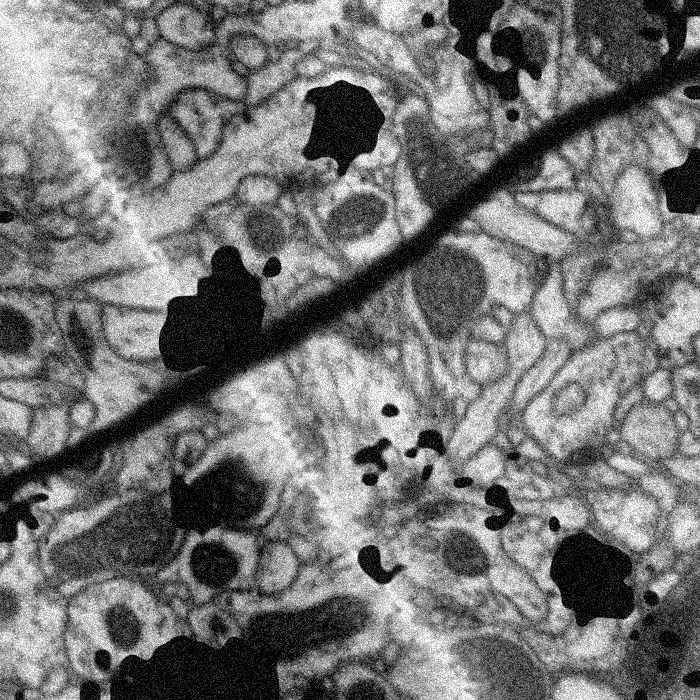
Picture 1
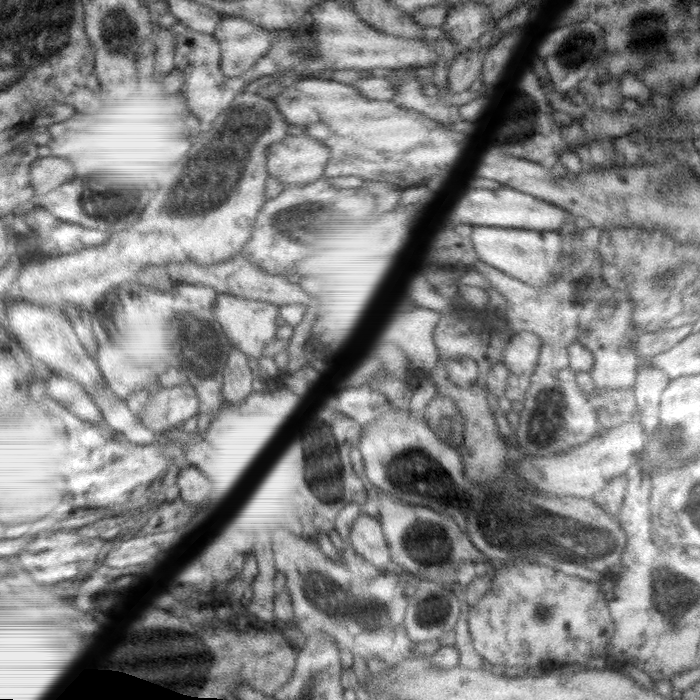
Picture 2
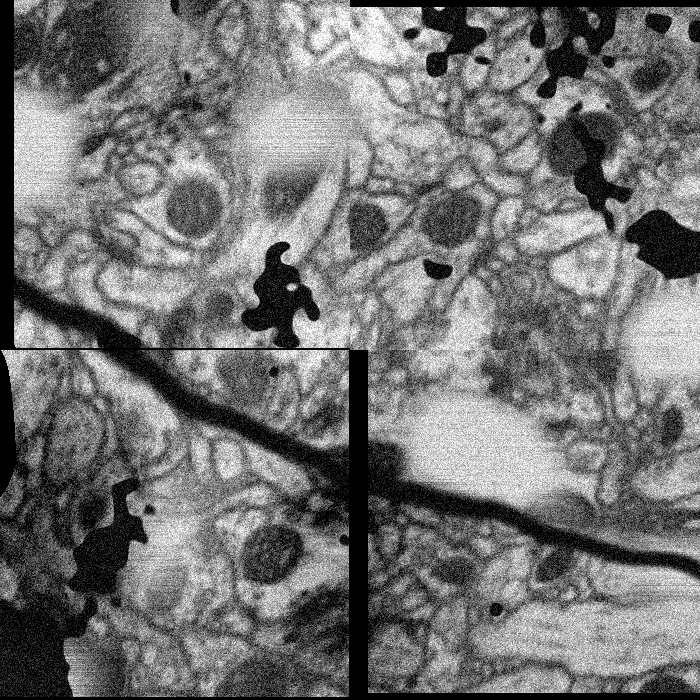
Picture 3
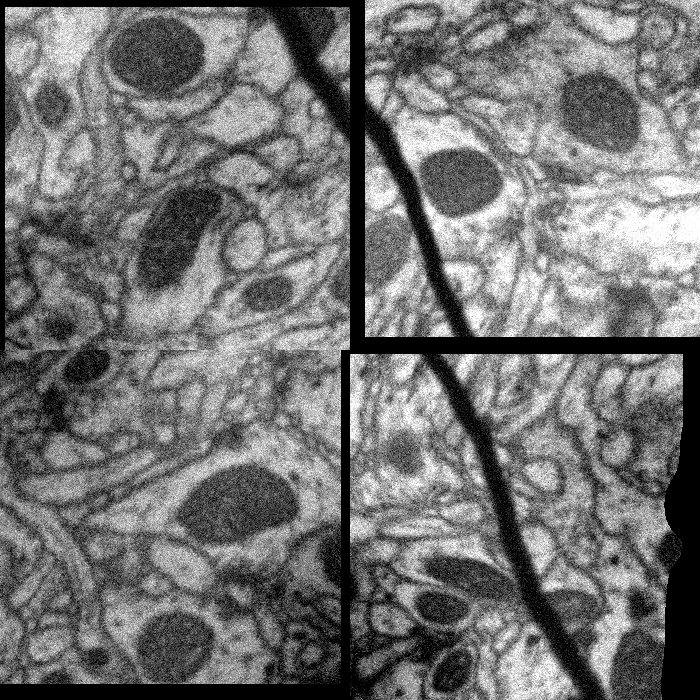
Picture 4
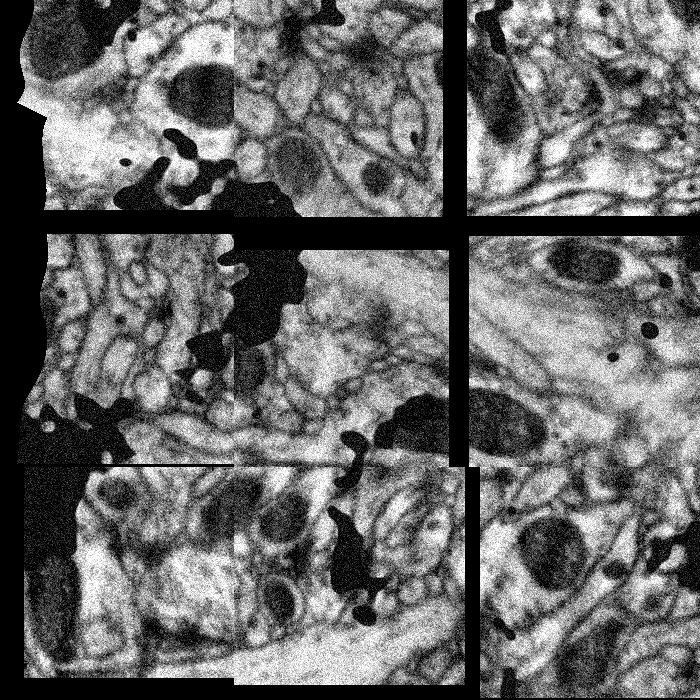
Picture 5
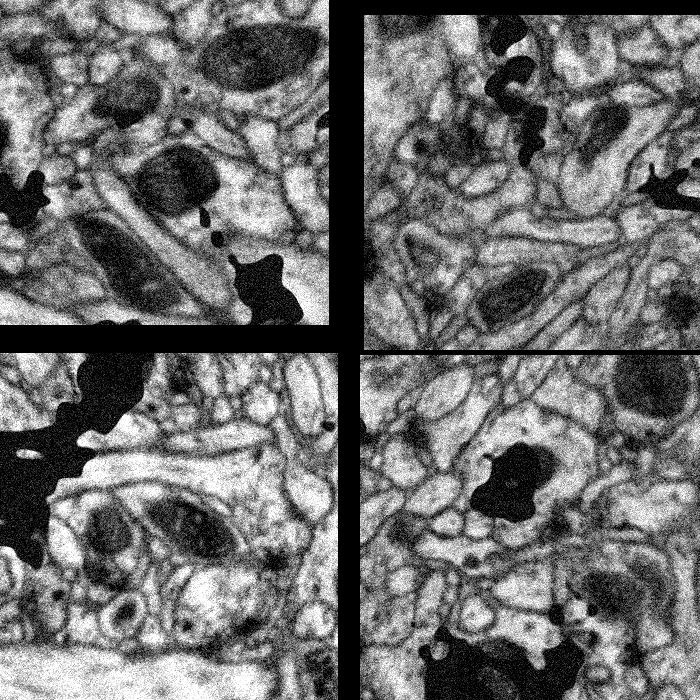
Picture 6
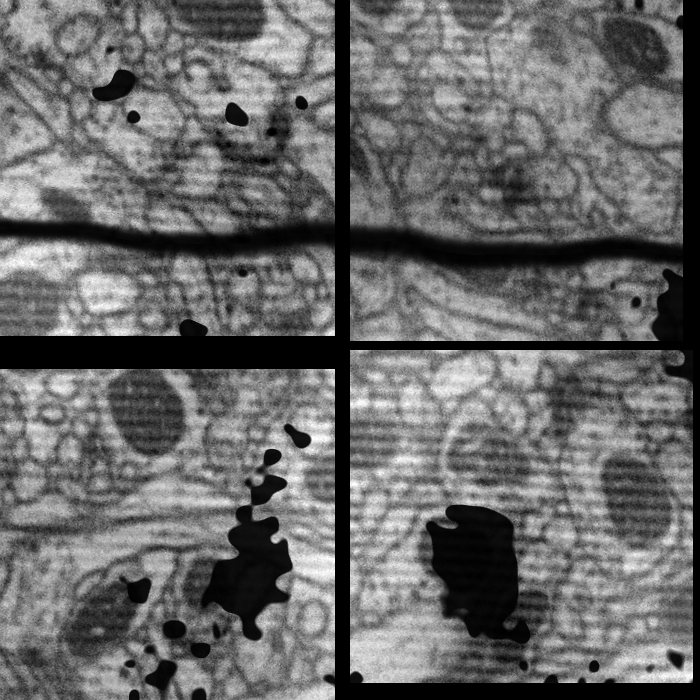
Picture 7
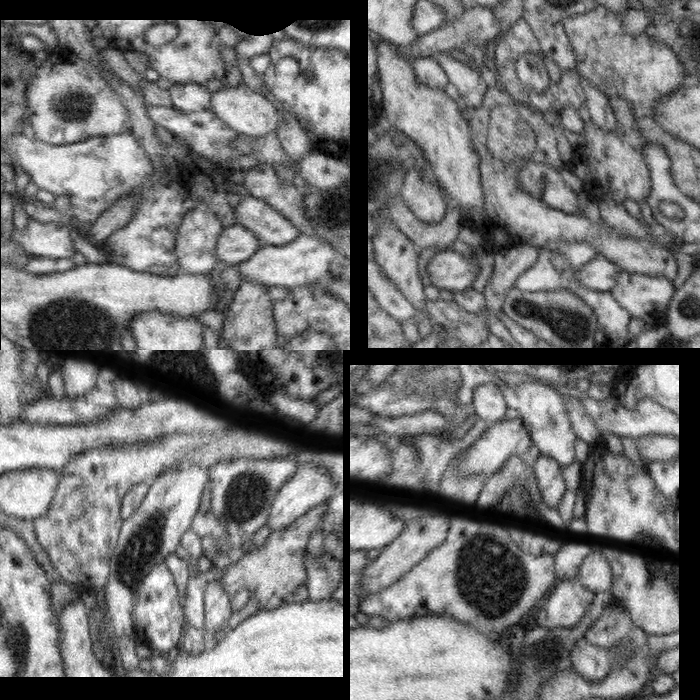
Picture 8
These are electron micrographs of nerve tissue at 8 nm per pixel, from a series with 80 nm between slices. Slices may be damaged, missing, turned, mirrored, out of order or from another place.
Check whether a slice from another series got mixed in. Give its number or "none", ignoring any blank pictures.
none

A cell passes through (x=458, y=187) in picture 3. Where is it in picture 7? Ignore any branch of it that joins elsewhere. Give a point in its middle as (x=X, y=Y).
(x=201, y=174)

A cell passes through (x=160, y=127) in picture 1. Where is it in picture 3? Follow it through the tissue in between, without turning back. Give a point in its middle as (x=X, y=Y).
(x=521, y=160)

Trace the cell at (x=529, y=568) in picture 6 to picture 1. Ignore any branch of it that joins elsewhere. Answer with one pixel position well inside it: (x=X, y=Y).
(x=139, y=336)

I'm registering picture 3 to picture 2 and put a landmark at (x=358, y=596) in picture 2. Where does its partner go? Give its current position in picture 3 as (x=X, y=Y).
(x=489, y=566)

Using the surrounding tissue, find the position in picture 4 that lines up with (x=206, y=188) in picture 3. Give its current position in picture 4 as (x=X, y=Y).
(x=70, y=300)

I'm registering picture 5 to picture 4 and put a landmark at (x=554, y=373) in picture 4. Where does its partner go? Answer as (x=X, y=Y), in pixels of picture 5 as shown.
(x=120, y=269)

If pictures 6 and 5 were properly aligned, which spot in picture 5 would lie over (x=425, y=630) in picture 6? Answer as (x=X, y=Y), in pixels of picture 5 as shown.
(x=296, y=318)

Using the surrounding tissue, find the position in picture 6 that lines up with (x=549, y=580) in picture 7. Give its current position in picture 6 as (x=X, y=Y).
(x=69, y=206)

